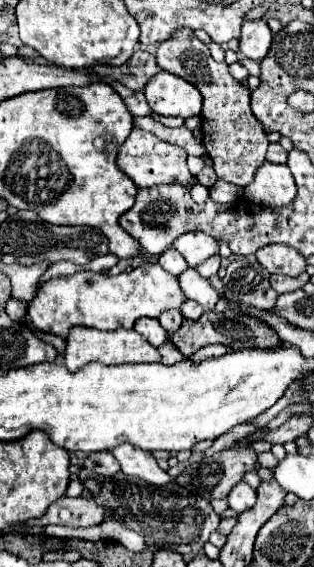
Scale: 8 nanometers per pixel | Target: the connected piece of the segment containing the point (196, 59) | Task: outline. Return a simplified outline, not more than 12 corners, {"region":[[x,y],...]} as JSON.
{"region":[[191,30],[157,64],[201,90],[201,130],[221,180],[245,188],[269,144],[251,90]]}

